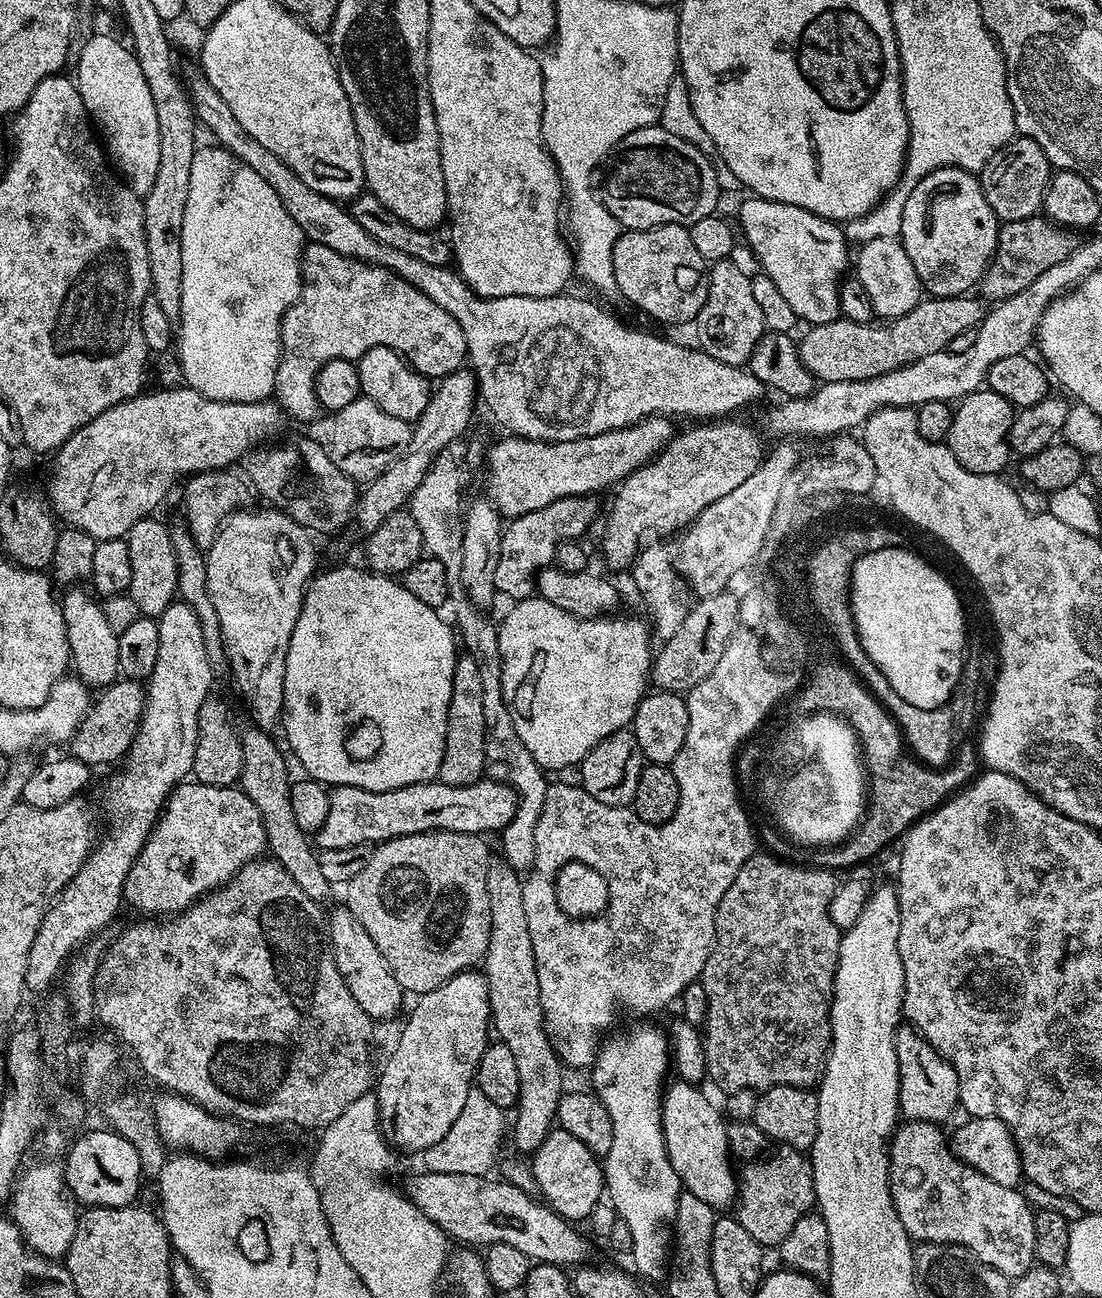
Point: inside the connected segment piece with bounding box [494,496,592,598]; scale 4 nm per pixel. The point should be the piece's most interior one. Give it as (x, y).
(528, 543)

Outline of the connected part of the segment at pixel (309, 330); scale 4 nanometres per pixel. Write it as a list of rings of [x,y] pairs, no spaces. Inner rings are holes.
[[[309,243],[304,249],[300,266],[302,287],[300,298],[291,304],[280,322],[280,365],[276,375],[274,396],[285,409],[304,420],[312,420],[321,415],[322,409],[316,397],[318,370],[331,360],[359,360],[366,350],[386,346],[408,361],[415,372],[429,378],[439,378],[454,370],[465,367],[468,351],[462,326],[442,310],[442,306],[430,302],[422,290],[418,290],[385,268],[364,264],[361,260],[338,254],[330,246]]]

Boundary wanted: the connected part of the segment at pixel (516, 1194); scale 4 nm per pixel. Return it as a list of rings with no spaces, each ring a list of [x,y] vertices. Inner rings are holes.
[[[422,1170],[417,1176],[409,1178],[402,1184],[402,1191],[418,1210],[430,1218],[430,1222],[437,1224],[441,1230],[453,1241],[464,1246],[487,1246],[490,1244],[505,1244],[514,1246],[514,1250],[522,1250],[529,1261],[541,1264],[558,1264],[561,1266],[580,1266],[585,1263],[588,1256],[588,1244],[579,1232],[579,1227],[573,1226],[569,1221],[553,1212],[546,1204],[542,1203],[533,1193],[524,1192],[518,1186],[509,1184],[503,1178],[491,1180],[491,1175],[479,1176],[478,1174],[442,1174],[429,1170]]]

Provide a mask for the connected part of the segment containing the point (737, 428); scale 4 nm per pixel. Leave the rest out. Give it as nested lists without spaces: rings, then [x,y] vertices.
[[[716,418],[711,422],[700,422],[697,428],[688,428],[684,433],[673,435],[667,446],[656,453],[648,463],[637,468],[615,489],[616,497],[612,500],[612,509],[608,512],[608,521],[604,524],[604,541],[600,548],[604,551],[604,560],[612,568],[631,569],[642,548],[642,541],[647,532],[657,532],[657,537],[664,538],[667,532],[675,528],[683,529],[696,519],[706,506],[718,502],[718,498],[726,498],[730,490],[742,486],[750,474],[760,469],[766,456],[766,447],[760,436],[744,420],[740,418]]]

